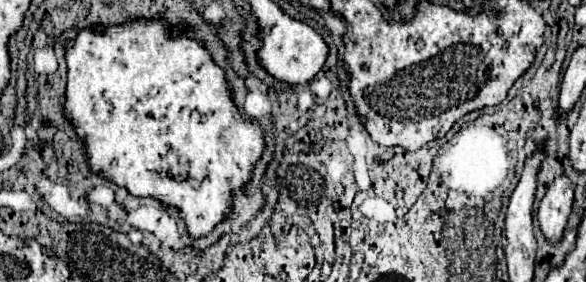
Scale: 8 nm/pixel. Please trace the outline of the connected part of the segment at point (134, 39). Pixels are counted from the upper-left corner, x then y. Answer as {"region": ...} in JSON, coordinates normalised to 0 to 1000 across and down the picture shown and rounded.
{"region":[[[229,71],[229,78],[215,78],[208,92],[191,92],[184,99],[177,121],[164,121],[160,106],[140,106],[133,121],[130,163],[116,170],[119,184],[113,191],[113,220],[116,220],[116,312],[113,312],[113,418],[126,440],[130,468],[143,489],[147,504],[147,553],[150,553],[150,582],[160,610],[171,610],[177,631],[195,638],[201,660],[215,660],[222,688],[229,695],[259,695],[287,730],[300,730],[307,738],[321,823],[338,844],[355,830],[375,780],[382,780],[389,766],[392,723],[396,723],[396,674],[413,667],[423,638],[427,638],[427,610],[430,589],[437,582],[437,567],[447,553],[447,525],[451,525],[451,496],[447,496],[447,461],[430,440],[430,433],[416,433],[406,404],[406,383],[396,362],[396,319],[386,291],[382,255],[362,220],[358,191],[331,142],[324,135],[294,135],[287,128],[287,78],[280,71]]]}

